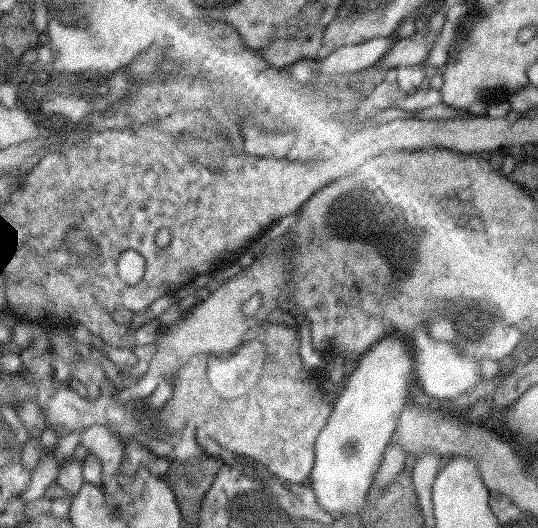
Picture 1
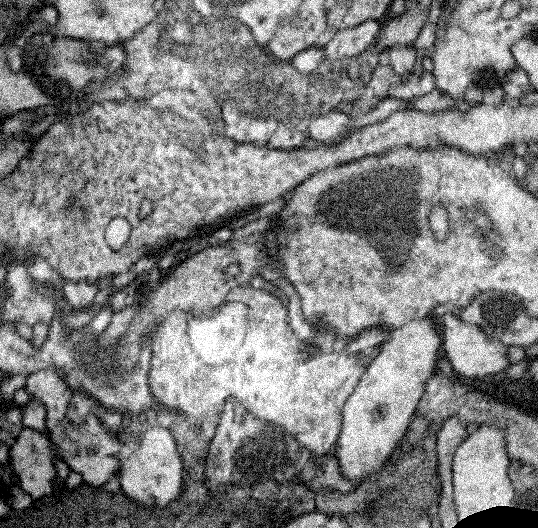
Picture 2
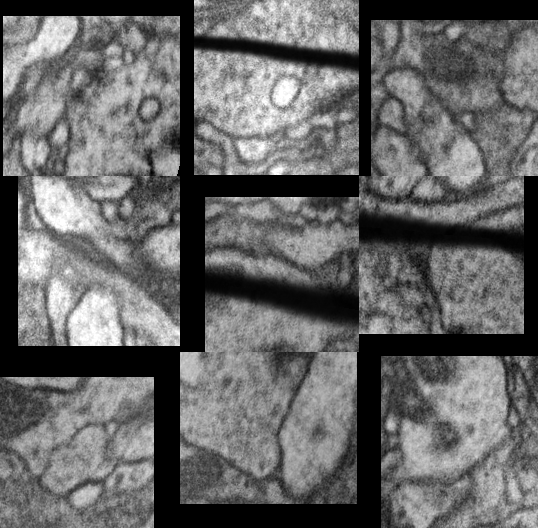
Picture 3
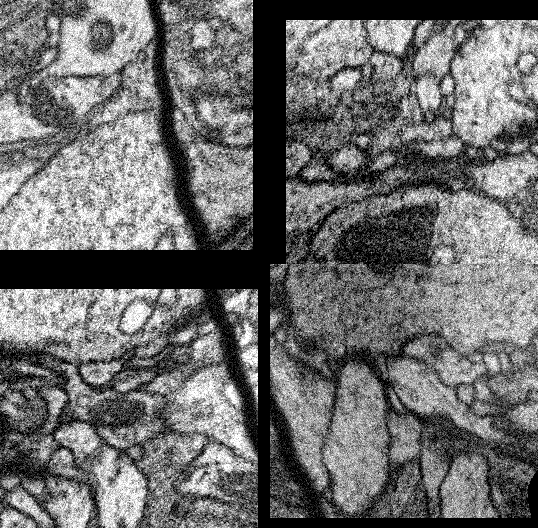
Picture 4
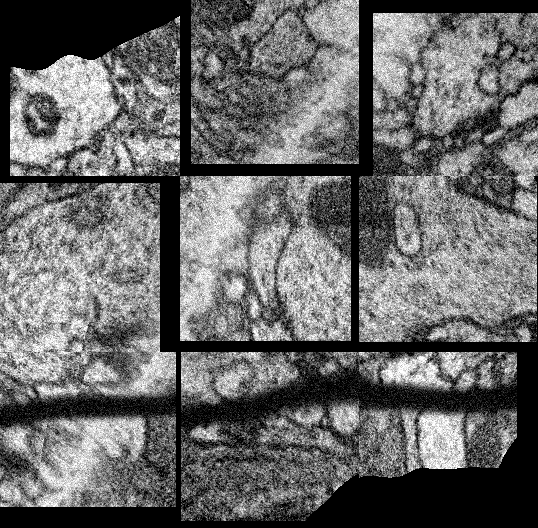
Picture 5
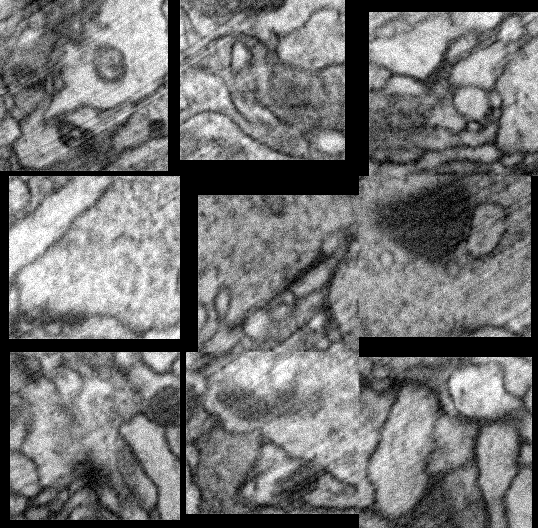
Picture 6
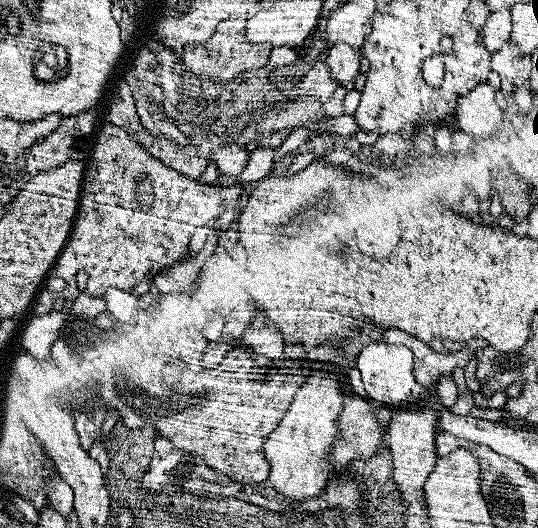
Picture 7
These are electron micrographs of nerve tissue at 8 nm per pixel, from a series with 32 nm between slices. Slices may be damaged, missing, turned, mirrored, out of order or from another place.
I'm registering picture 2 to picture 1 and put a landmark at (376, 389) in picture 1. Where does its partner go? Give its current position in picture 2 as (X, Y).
(409, 358)

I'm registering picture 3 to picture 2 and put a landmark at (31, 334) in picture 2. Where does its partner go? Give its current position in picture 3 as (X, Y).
(383, 34)

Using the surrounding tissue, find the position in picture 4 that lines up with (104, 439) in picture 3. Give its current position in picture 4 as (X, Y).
(360, 27)

